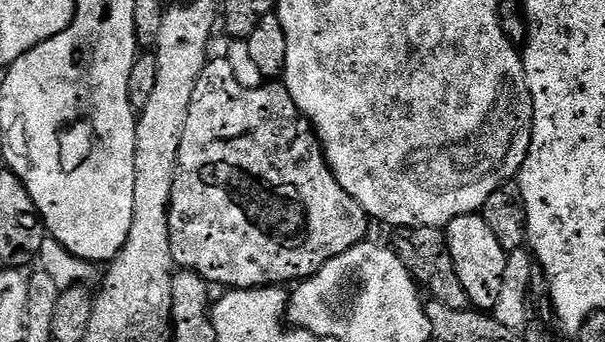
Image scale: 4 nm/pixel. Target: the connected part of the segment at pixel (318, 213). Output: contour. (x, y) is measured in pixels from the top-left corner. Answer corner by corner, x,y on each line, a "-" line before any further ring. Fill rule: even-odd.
226,57
212,58
197,81
197,89
193,89
193,101
189,101
189,117
185,117
185,133
181,133
181,147
175,166
173,197
169,209
169,249
173,253
176,268
196,271
208,284
216,288
223,287
219,289
254,289
288,285
291,282
294,284
317,274
333,257
364,242
368,238
367,223
369,224
369,216
365,209
361,209
361,205
357,205
357,201
353,201
353,197
341,189
337,177
333,177
318,133
299,112
293,97
289,97
286,86
264,85
257,89
245,89
245,85
233,77
233,65
229,65

